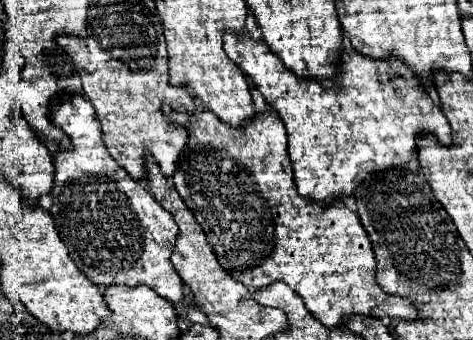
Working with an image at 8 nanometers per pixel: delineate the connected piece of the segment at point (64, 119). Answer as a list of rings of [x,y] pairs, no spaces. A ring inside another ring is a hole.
[[[81,95],[57,99],[51,103],[51,119],[73,141],[71,149],[61,149],[55,157],[51,217],[75,265],[99,287],[147,285],[171,303],[183,301],[185,283],[171,265],[171,253],[179,235],[177,223],[109,155],[93,105]]]

